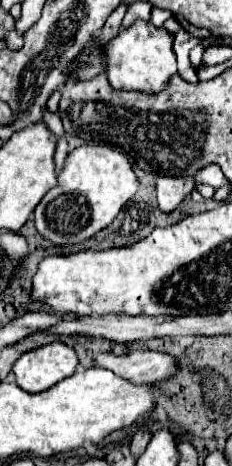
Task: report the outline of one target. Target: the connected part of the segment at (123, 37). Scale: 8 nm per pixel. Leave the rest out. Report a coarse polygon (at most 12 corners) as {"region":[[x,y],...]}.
{"region":[[137,20],[107,44],[115,90],[157,94],[177,72],[173,36]]}

